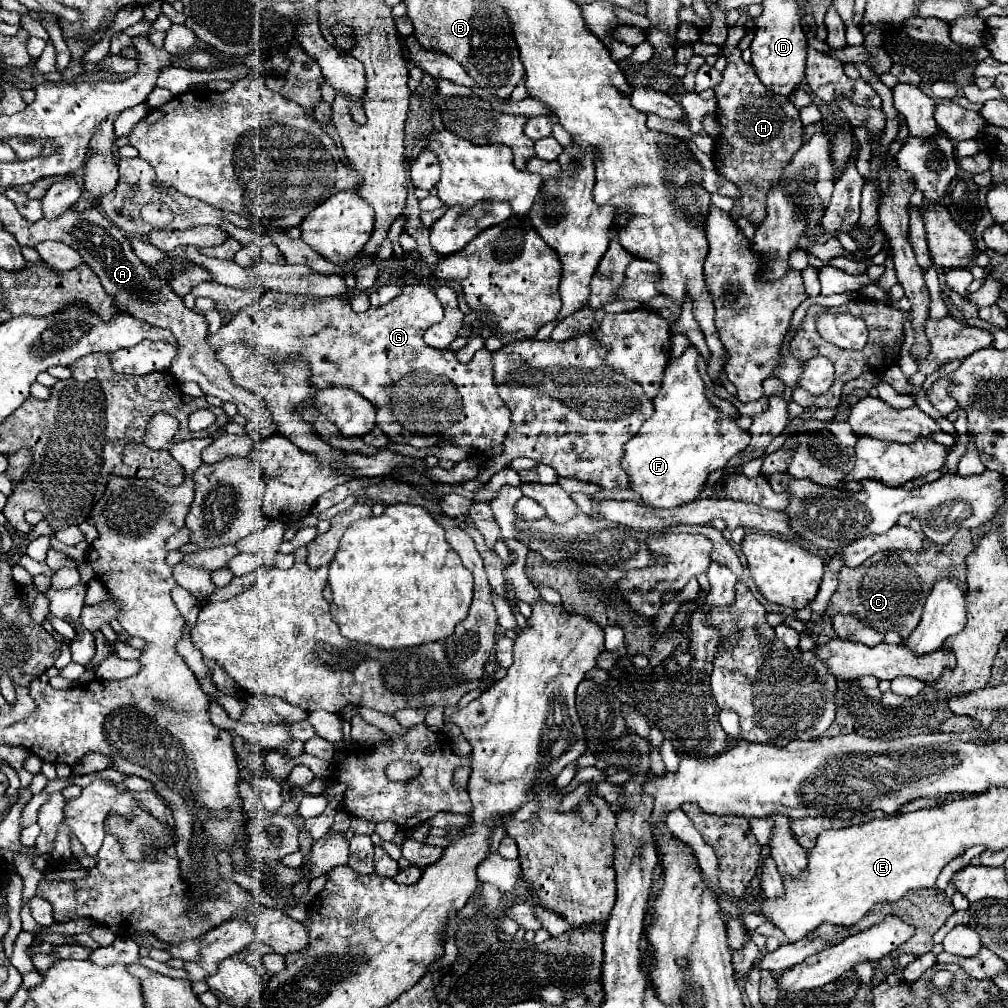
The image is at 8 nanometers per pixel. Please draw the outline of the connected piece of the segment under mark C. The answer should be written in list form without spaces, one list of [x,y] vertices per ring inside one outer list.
[[[961,529],[947,545],[923,549],[919,553],[911,551],[891,551],[891,553],[877,553],[869,557],[859,569],[843,567],[839,573],[839,587],[829,601],[825,611],[827,617],[835,615],[853,615],[865,621],[873,629],[897,631],[901,637],[909,637],[915,625],[921,619],[921,611],[925,599],[929,597],[935,581],[943,577],[943,573],[955,571],[965,573],[965,559],[975,549],[973,537],[969,529]]]

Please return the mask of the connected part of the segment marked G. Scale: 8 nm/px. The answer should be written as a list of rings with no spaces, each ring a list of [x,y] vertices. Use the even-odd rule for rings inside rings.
[[[429,283],[405,285],[393,301],[381,307],[369,307],[365,313],[355,313],[349,301],[341,297],[319,299],[267,291],[251,307],[237,311],[233,319],[219,329],[219,333],[209,335],[209,345],[217,349],[233,341],[247,341],[253,347],[261,347],[263,357],[271,363],[287,363],[293,359],[309,361],[313,387],[349,387],[369,399],[377,409],[377,427],[395,443],[431,447],[437,441],[447,441],[453,445],[473,445],[475,449],[503,445],[511,419],[493,383],[491,353],[483,347],[475,353],[473,361],[463,365],[455,359],[453,351],[437,351],[423,345],[423,333],[441,319],[443,309],[435,295],[435,287]]]

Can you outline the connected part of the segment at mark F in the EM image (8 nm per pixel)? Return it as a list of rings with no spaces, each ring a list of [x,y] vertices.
[[[689,345],[679,359],[669,361],[663,387],[653,401],[653,417],[649,417],[639,433],[623,445],[621,465],[629,475],[631,489],[645,505],[671,509],[695,501],[709,475],[723,469],[729,459],[747,449],[747,441],[751,441],[751,435],[737,427],[733,415],[707,403],[697,359],[697,349]]]

